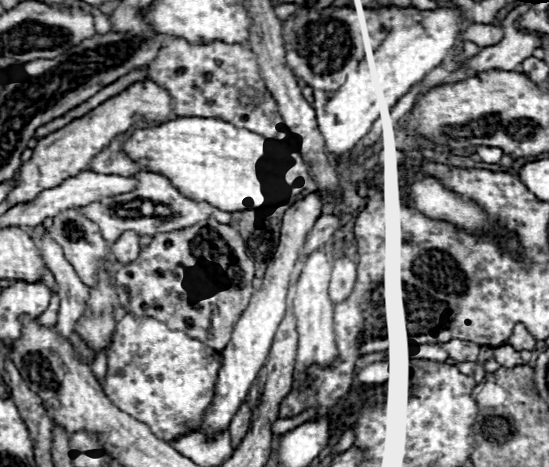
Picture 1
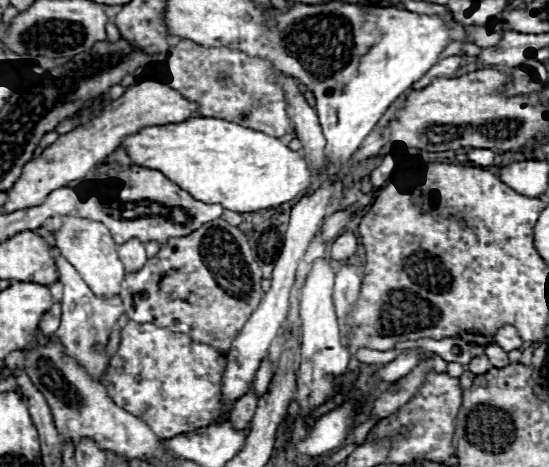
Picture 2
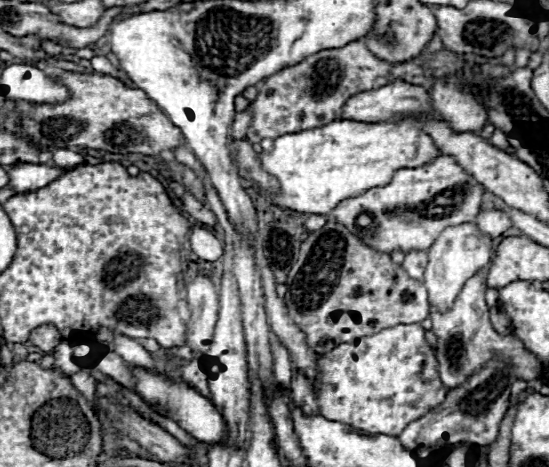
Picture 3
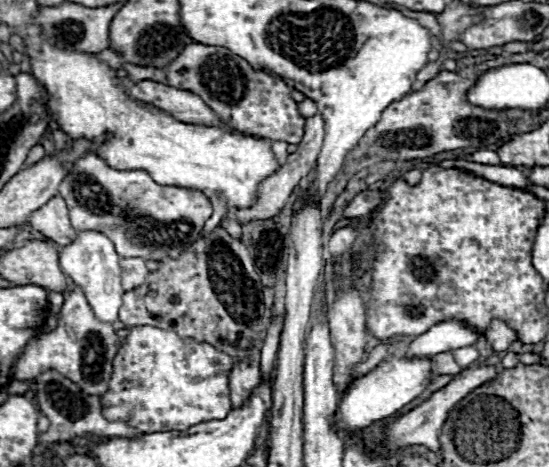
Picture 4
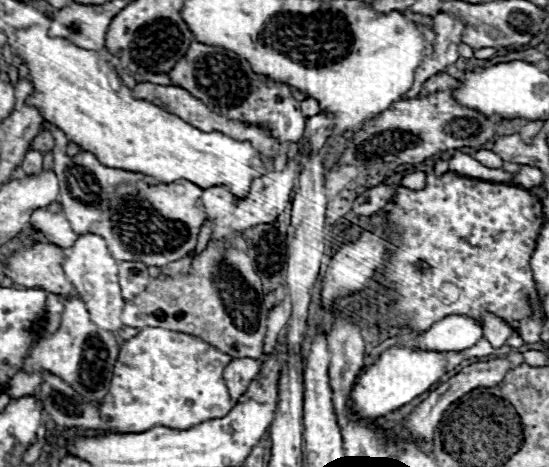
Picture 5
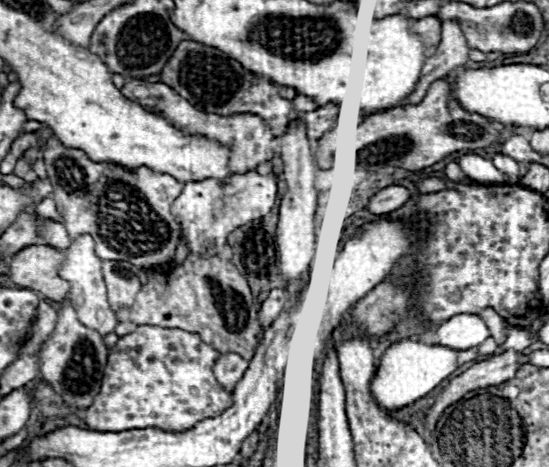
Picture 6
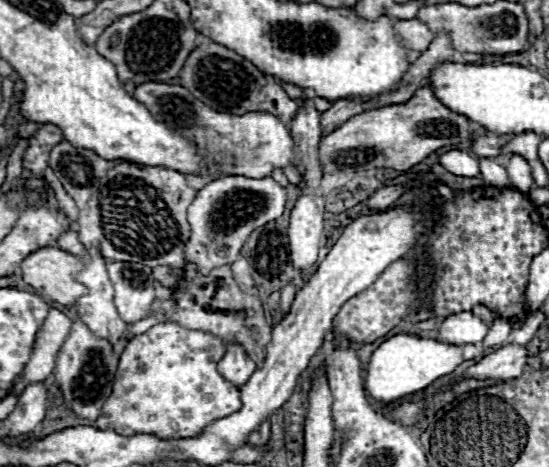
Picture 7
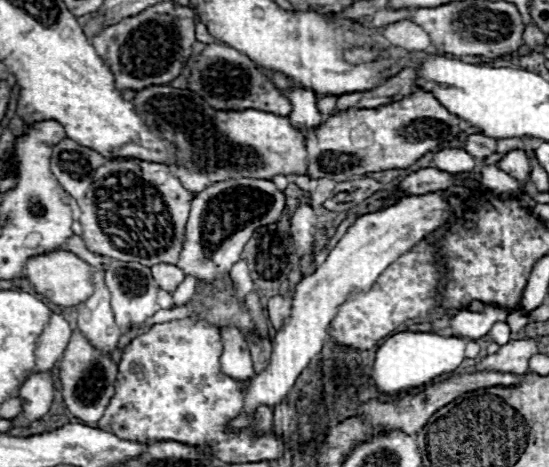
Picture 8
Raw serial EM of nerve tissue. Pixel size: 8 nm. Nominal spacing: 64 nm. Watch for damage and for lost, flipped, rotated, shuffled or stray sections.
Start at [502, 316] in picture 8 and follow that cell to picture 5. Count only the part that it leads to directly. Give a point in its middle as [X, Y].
[454, 334]

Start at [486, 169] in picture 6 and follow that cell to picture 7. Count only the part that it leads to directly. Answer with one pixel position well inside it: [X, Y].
[459, 162]

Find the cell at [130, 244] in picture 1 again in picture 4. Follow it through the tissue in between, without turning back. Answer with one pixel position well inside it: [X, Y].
[134, 270]

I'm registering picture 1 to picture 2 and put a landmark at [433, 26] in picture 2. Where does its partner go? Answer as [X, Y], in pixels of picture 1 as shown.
[435, 26]

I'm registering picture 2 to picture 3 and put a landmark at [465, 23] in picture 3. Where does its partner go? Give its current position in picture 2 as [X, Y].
[83, 23]

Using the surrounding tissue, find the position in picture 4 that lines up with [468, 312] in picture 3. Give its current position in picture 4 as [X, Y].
[80, 312]

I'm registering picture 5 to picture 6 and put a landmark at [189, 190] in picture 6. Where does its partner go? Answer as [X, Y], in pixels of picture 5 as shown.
[205, 192]

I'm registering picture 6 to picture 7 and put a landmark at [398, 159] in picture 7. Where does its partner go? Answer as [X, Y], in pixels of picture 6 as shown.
[409, 161]

